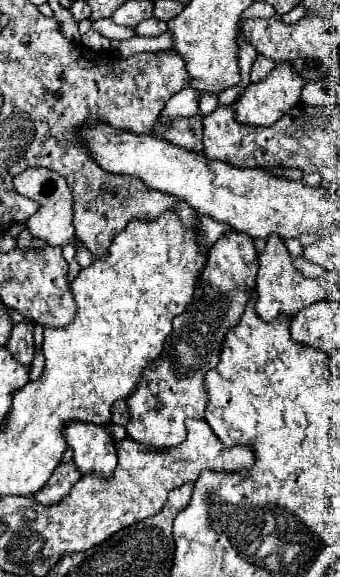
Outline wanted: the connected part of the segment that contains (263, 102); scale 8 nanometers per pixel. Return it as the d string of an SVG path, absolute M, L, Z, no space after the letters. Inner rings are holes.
M277 64L269 76L261 82L251 82L239 96L239 100L235 102L235 110L237 110L237 120L251 124L251 126L269 126L273 122L277 122L283 114L287 114L293 106L299 104L299 96L303 86L307 84L307 80L301 80L301 76L297 76L297 72L293 72L293 68L289 68L289 64Z

